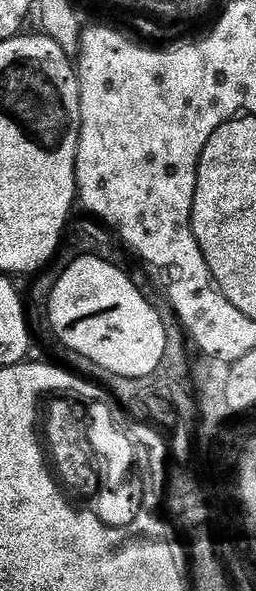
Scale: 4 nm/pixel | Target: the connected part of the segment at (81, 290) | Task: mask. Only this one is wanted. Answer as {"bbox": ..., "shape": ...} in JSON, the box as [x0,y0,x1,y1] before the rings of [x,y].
{"bbox":[47,257,167,378],"shape":[[[108,257],[77,259],[64,267],[61,275],[56,275],[53,288],[47,295],[49,301],[49,326],[60,345],[70,350],[78,358],[86,358],[99,368],[112,374],[138,378],[151,376],[155,368],[159,368],[159,360],[163,360],[163,352],[167,348],[167,332],[163,328],[160,309],[145,299],[145,294],[120,270],[109,263]]]}

